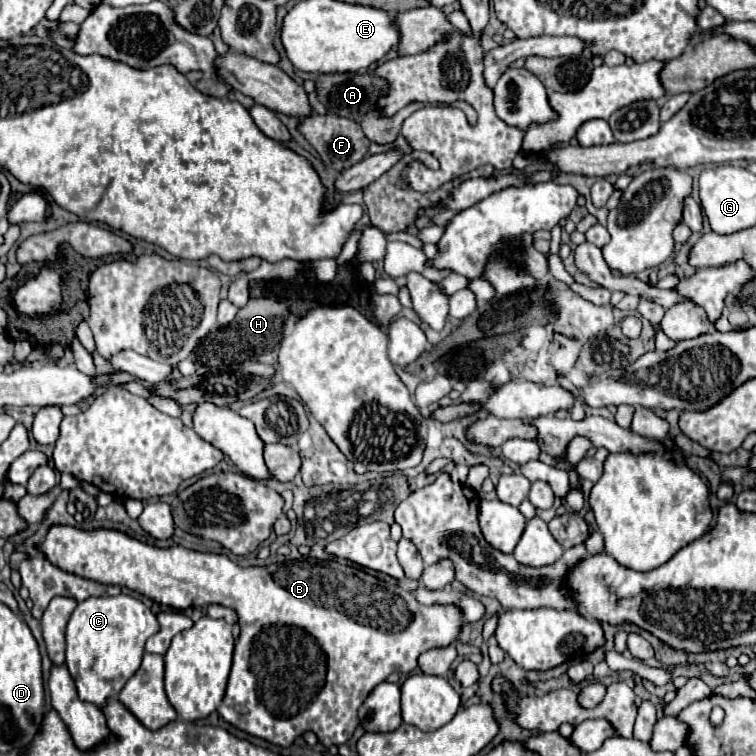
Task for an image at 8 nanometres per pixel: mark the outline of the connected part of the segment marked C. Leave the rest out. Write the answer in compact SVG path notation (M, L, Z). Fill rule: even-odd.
M131 595L91 597L81 601L65 629L67 667L75 679L79 699L97 707L109 697L117 697L123 685L133 677L145 653L145 641L159 629L157 617L139 599Z

